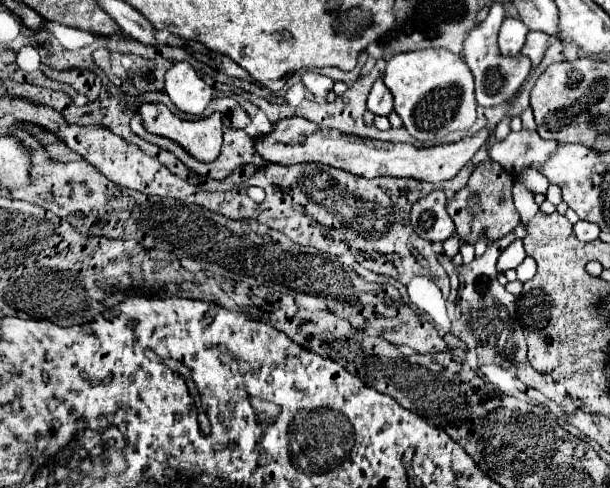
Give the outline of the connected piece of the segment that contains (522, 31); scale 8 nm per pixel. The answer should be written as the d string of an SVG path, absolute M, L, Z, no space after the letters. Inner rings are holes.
M505 19L499 31L499 49L503 55L517 55L521 53L523 45L525 45L525 37L527 37L529 29L519 21L519 19Z

